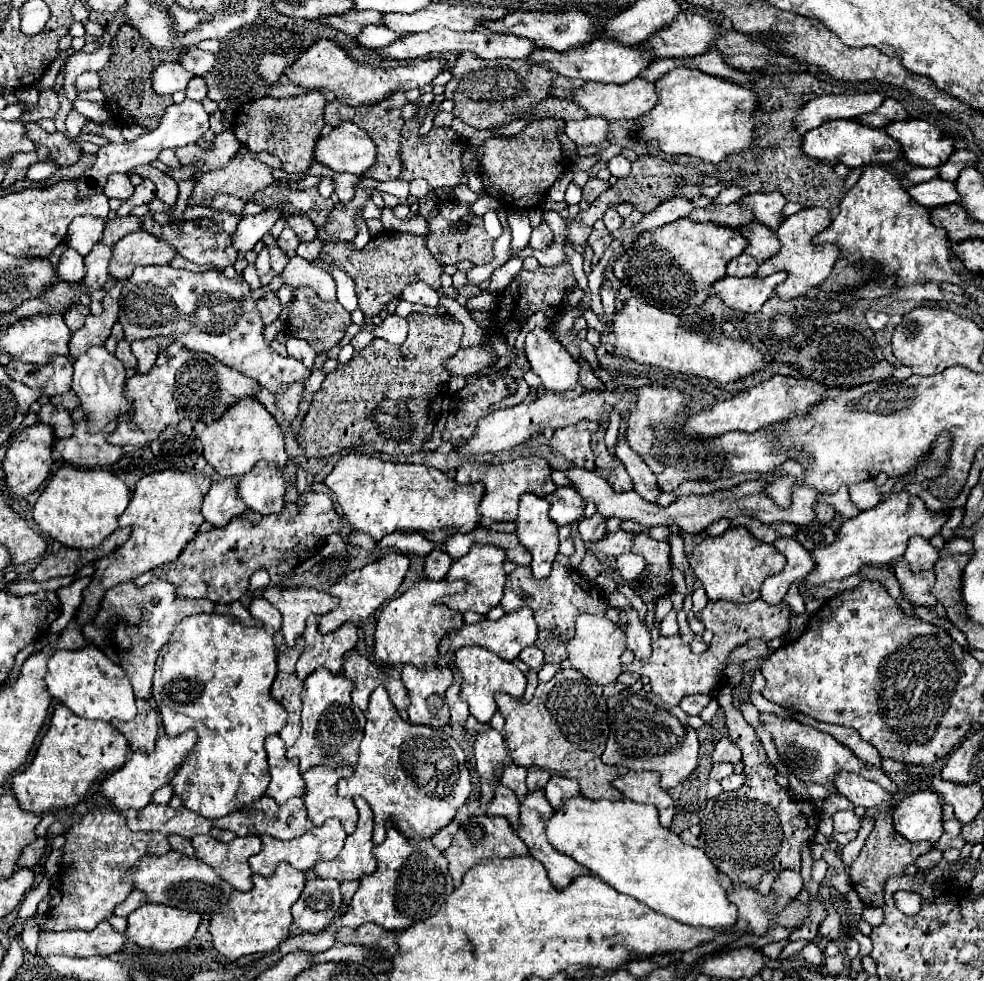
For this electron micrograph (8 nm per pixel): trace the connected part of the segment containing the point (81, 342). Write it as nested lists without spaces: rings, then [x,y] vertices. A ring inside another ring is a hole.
[[[114,280],[114,286],[106,292],[106,296],[102,300],[104,312],[98,316],[88,314],[84,320],[84,326],[72,334],[72,340],[70,340],[70,356],[72,358],[86,352],[86,348],[92,344],[106,342],[114,322],[118,320],[118,296],[120,296],[122,284],[124,284],[122,280]]]

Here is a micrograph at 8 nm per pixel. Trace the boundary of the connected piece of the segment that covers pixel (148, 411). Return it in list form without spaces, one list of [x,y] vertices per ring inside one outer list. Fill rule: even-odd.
[[[172,342],[158,354],[150,372],[136,372],[130,380],[126,380],[124,394],[128,400],[132,400],[132,410],[120,420],[116,430],[108,436],[108,442],[114,446],[142,448],[144,444],[158,438],[158,434],[168,424],[178,424],[184,418],[204,420],[208,416],[218,420],[236,400],[254,396],[258,388],[260,384],[256,380],[224,366],[216,358],[206,356],[204,352],[192,352],[180,342]],[[132,424],[136,430],[132,430]]]

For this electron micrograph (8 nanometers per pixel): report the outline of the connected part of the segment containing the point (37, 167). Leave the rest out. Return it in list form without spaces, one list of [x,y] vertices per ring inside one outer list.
[[[48,160],[48,162],[38,162],[38,164],[34,164],[32,168],[28,168],[28,180],[32,180],[32,182],[40,182],[40,180],[44,180],[44,178],[50,178],[52,176],[52,172],[56,172],[56,162],[52,162],[52,160]]]

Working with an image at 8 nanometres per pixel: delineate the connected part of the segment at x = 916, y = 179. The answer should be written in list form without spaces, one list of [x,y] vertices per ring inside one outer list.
[[[922,166],[912,168],[906,174],[906,178],[910,182],[914,182],[914,184],[920,184],[920,182],[926,182],[926,180],[932,180],[932,178],[938,178],[938,176],[940,176],[940,170],[938,168],[922,168]]]

